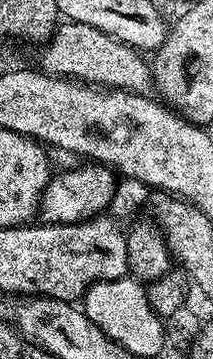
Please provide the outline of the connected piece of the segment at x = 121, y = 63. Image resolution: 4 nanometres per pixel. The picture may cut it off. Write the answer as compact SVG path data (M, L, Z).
M69 21L59 22L55 26L54 34L46 40L41 51L40 67L48 75L61 75L64 79L119 91L146 93L151 90L152 67L147 60L146 63L142 60L145 59L143 52L129 47L119 39L113 39L111 35L92 25Z

